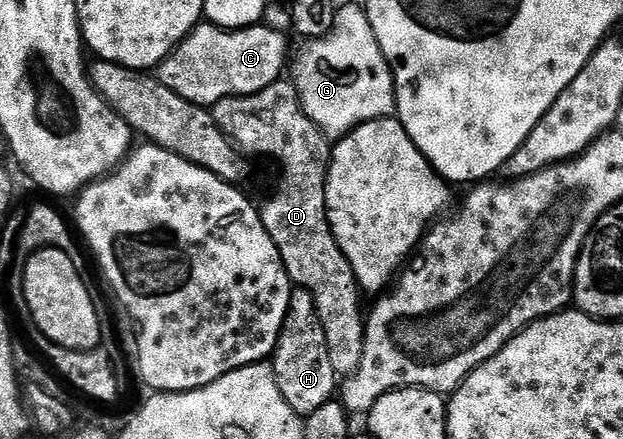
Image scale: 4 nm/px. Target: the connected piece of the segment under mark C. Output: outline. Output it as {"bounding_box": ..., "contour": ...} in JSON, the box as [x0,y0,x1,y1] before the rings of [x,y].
{"bounding_box":[156,21,287,108],"contour":[[[209,21],[199,22],[198,26],[158,64],[156,78],[172,93],[180,93],[188,101],[201,107],[213,108],[214,104],[229,95],[251,95],[283,78],[282,70],[287,70],[286,39],[274,27],[255,25],[241,27],[238,30],[226,30]]]}

